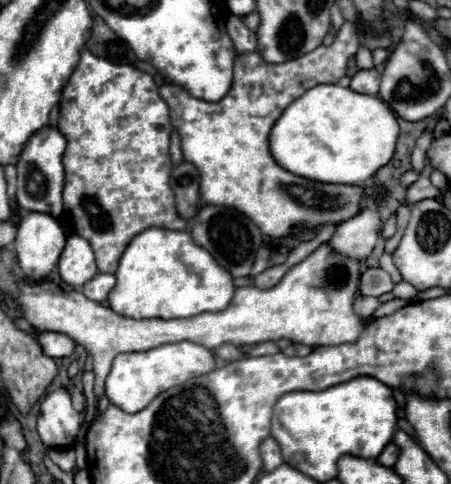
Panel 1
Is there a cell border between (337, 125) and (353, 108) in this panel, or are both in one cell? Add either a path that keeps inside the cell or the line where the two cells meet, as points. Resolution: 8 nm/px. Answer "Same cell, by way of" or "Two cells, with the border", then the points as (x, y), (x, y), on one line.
Same cell, by way of (348, 119)

